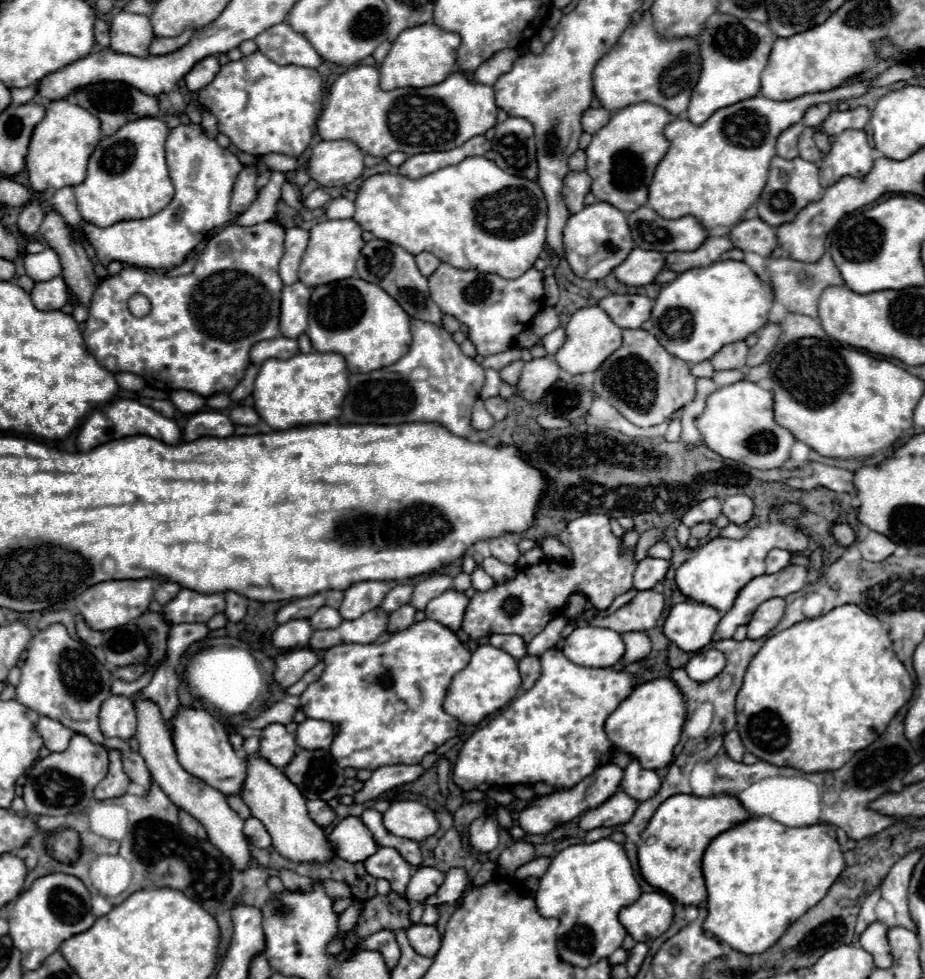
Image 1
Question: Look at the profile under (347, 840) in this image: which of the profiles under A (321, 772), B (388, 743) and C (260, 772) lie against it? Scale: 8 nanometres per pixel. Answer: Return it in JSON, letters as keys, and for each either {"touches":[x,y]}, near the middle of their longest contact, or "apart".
{"A":"apart","B":"apart","C":{"touches":[330,847]}}

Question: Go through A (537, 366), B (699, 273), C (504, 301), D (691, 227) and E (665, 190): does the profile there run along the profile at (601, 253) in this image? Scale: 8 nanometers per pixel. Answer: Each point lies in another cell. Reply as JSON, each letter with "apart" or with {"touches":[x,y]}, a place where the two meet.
{"A":"apart","B":"apart","C":"apart","D":{"touches":[627,222]},"E":"apart"}

